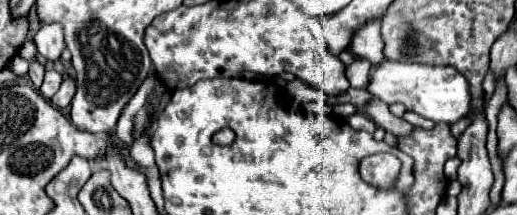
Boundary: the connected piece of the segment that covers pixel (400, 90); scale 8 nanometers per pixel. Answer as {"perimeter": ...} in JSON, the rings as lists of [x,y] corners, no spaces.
{"perimeter":[[[383,62],[371,72],[371,82],[367,90],[383,100],[385,104],[401,102],[407,110],[413,110],[433,122],[447,122],[455,124],[457,120],[465,118],[471,112],[471,90],[465,80],[455,68],[451,66],[429,66],[417,62]]]}

